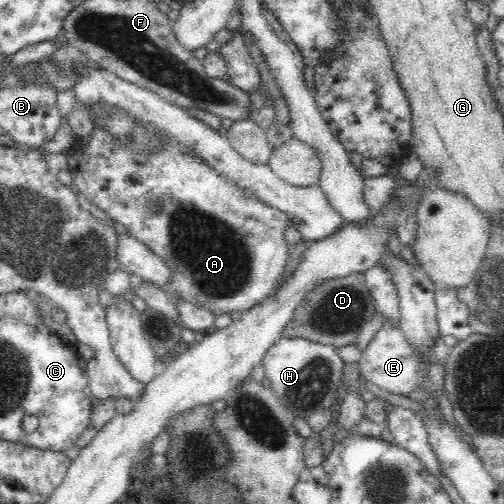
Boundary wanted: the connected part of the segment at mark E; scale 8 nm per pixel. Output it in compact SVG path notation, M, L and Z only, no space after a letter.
M388 319L382 328L374 334L371 342L363 350L359 360L359 372L368 382L389 393L409 397L409 394L422 388L428 380L426 365L420 360L420 355L414 351L410 341L404 336L397 319Z

